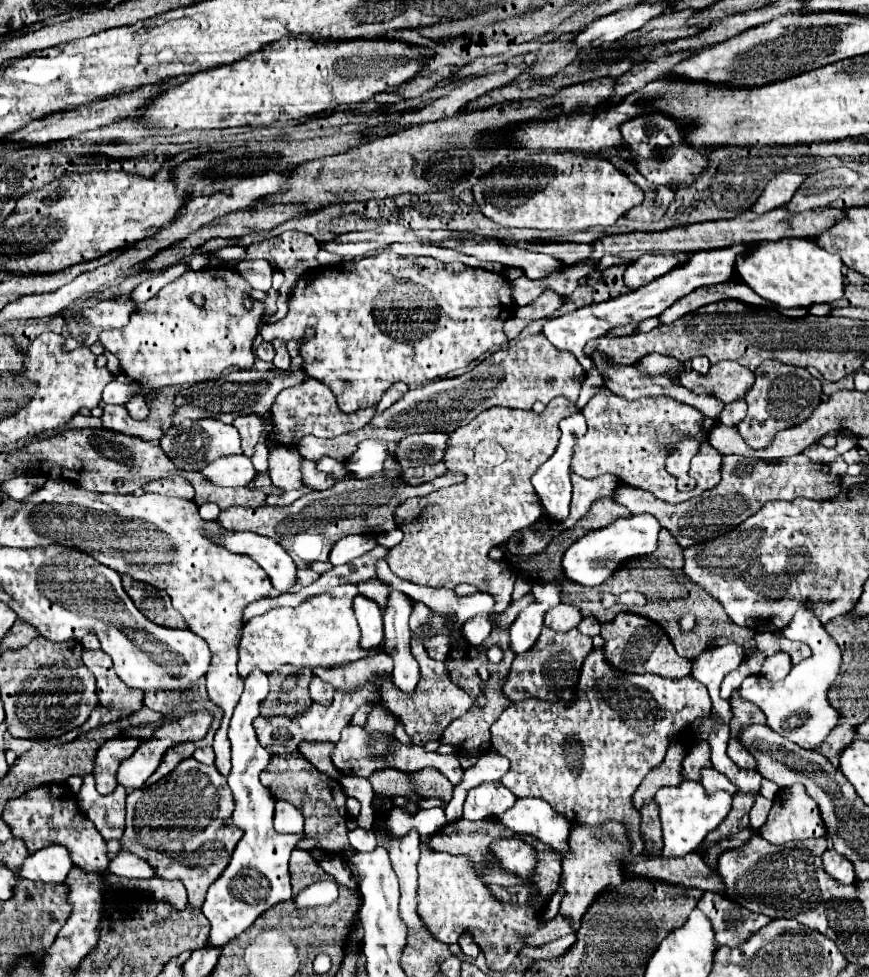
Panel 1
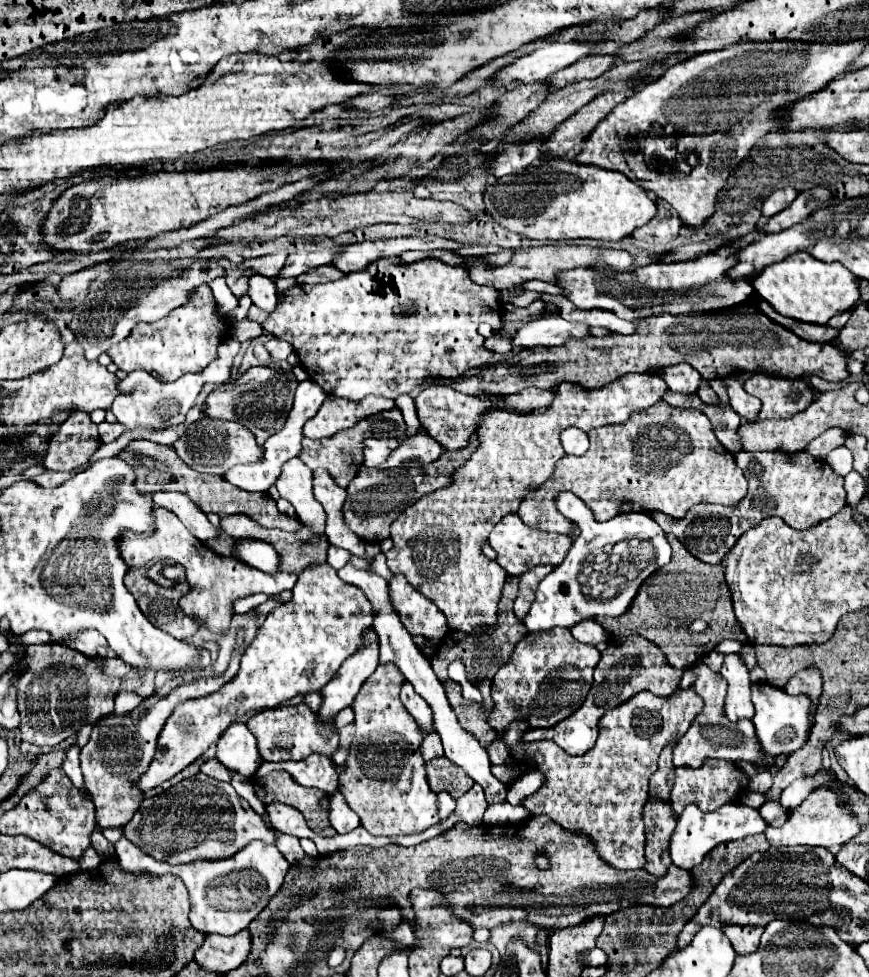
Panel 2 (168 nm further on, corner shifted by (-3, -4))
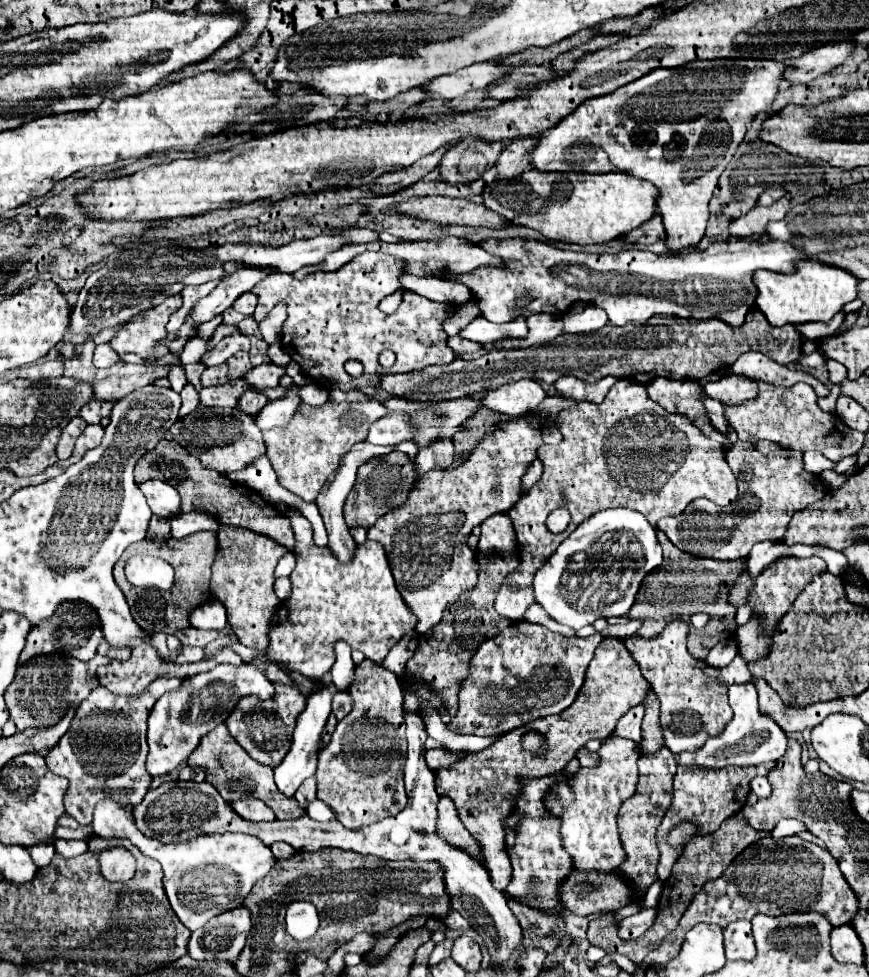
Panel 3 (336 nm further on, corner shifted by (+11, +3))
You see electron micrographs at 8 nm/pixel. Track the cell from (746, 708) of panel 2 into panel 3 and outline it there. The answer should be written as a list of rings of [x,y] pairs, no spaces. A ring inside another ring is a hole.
[[[723,640],[719,642],[707,656],[709,666],[727,666],[735,658],[735,642],[733,640]]]

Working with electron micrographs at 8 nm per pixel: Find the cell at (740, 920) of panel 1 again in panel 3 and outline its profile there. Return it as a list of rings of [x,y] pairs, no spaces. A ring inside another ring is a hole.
[[[739,920],[723,928],[725,936],[725,956],[727,960],[753,960],[755,944],[751,936],[751,922]]]

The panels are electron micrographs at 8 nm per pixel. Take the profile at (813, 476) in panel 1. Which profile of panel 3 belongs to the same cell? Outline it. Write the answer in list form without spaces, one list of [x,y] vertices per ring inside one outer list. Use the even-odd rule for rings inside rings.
[[[735,442],[727,452],[727,464],[737,476],[739,496],[743,496],[745,512],[727,512],[721,518],[719,516],[703,518],[697,514],[683,512],[681,516],[659,520],[659,530],[663,530],[679,550],[691,556],[717,558],[717,560],[747,558],[753,544],[765,540],[779,542],[793,514],[807,508],[815,500],[821,500],[821,496],[827,494],[827,486],[825,484],[821,486],[821,482],[813,474],[805,472],[801,456],[797,456],[791,450],[761,454],[751,444]],[[697,528],[701,532],[691,532]]]

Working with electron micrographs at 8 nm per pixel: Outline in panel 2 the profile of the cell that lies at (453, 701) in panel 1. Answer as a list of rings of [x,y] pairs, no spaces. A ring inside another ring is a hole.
[[[445,755],[435,757],[431,761],[427,761],[425,765],[427,769],[431,767],[431,789],[435,789],[435,793],[441,793],[441,789],[457,789],[451,791],[451,795],[461,797],[465,791],[469,791],[473,787],[473,781],[465,775],[463,769],[459,769],[453,761],[447,761]]]

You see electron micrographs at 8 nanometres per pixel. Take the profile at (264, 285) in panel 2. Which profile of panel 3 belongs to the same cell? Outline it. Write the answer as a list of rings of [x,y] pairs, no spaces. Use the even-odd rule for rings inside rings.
[[[245,292],[243,296],[239,296],[235,302],[233,302],[233,310],[245,314],[245,316],[253,316],[253,310],[257,306],[257,296],[253,296],[253,292]]]

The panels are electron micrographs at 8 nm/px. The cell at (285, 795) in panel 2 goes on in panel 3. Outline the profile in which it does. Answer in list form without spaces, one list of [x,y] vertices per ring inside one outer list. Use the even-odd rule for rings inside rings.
[[[219,724],[217,728],[213,728],[197,746],[197,750],[193,752],[193,756],[189,756],[187,760],[189,766],[199,766],[205,772],[205,782],[209,782],[213,788],[219,790],[219,794],[223,796],[225,802],[233,802],[245,796],[253,796],[259,800],[265,800],[265,804],[275,812],[275,818],[281,820],[295,820],[297,816],[303,816],[301,806],[297,804],[295,798],[285,798],[275,782],[273,782],[273,770],[269,766],[257,764],[231,736],[229,730],[225,728],[225,724]]]

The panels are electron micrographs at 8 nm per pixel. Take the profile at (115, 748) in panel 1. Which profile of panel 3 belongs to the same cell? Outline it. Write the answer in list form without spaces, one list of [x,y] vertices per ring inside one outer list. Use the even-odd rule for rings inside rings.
[[[157,678],[149,684],[151,692],[141,692],[139,696],[131,698],[131,712],[127,712],[127,704],[123,708],[121,700],[113,700],[113,704],[107,708],[87,708],[87,700],[79,704],[75,720],[71,722],[67,734],[45,756],[49,770],[69,780],[69,788],[65,792],[65,814],[85,826],[93,820],[93,808],[97,800],[103,800],[105,796],[121,800],[121,804],[129,806],[143,802],[143,796],[147,794],[153,780],[153,776],[145,768],[147,716],[161,694],[179,688],[181,682],[183,680],[179,678]]]

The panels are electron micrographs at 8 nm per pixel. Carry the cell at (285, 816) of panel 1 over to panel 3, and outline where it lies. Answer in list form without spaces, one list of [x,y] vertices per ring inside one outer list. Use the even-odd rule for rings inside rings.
[[[253,798],[237,800],[237,802],[231,804],[231,808],[243,820],[249,820],[249,822],[269,822],[269,820],[275,820],[273,810],[265,802],[261,802],[261,800],[253,800]]]

